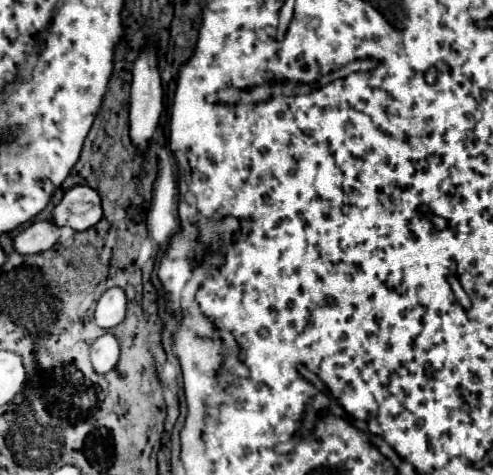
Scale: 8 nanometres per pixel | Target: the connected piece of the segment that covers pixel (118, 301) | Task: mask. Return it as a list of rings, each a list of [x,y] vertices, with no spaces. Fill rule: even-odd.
[[[113,287],[101,295],[95,307],[95,325],[101,329],[113,329],[125,319],[127,297],[119,287]]]

